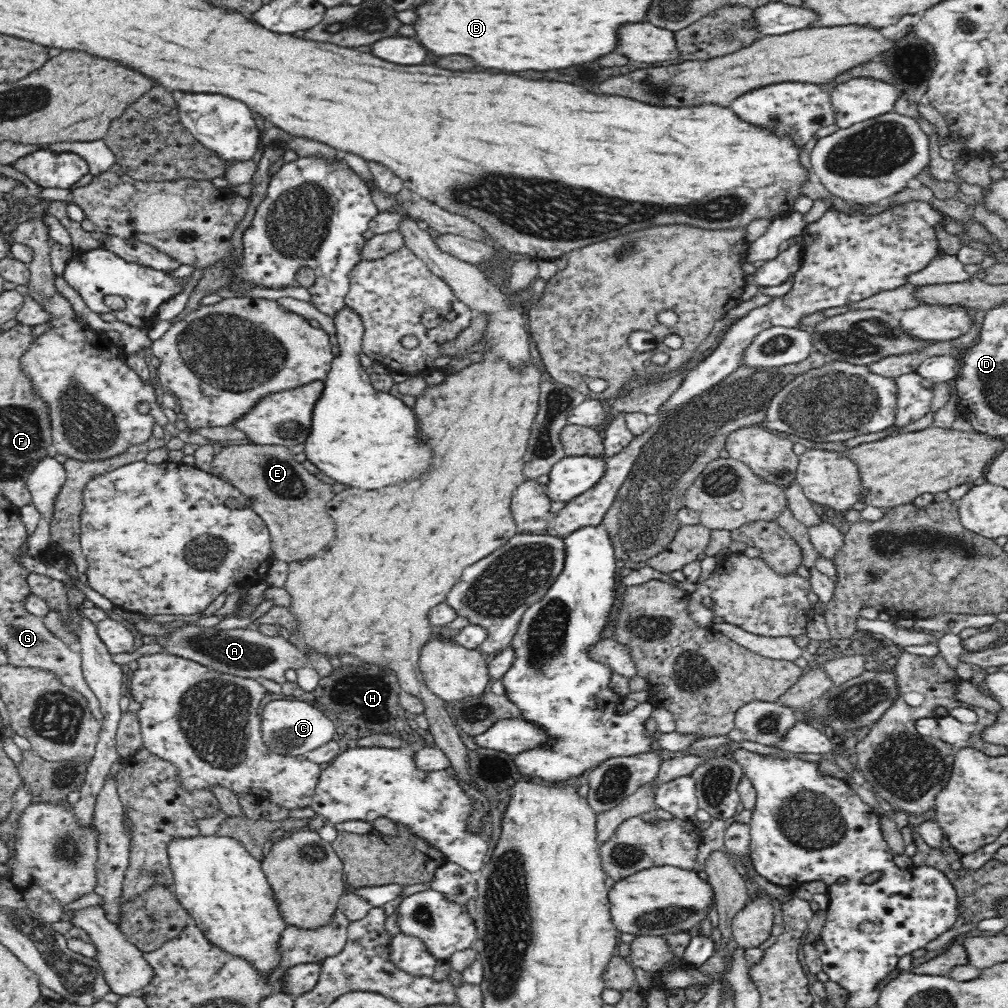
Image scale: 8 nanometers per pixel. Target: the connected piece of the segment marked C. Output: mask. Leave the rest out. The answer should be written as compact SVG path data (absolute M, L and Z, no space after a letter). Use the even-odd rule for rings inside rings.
M273 700L262 708L261 733L270 752L277 755L308 755L334 736L334 724L300 700Z

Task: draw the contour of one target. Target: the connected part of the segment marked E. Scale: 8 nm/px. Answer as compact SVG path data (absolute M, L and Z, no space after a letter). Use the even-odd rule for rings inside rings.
M235 444L222 447L211 462L211 473L222 474L227 482L235 486L247 499L245 506L250 506L268 526L271 552L274 558L282 562L314 558L322 554L334 538L334 520L326 514L326 502L332 498L328 486L324 486L316 476L308 474L302 464L294 460L289 447L282 445Z

